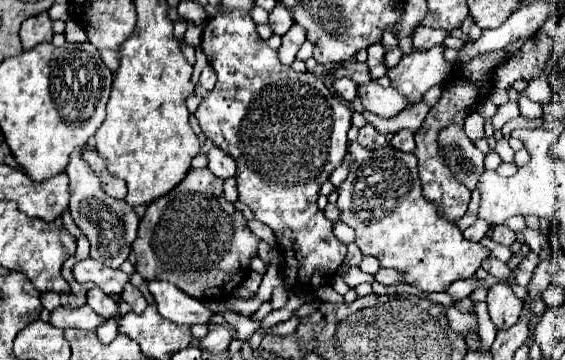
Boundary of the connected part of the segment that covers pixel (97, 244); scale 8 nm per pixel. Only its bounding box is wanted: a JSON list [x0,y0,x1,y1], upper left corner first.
[65,146,139,268]

